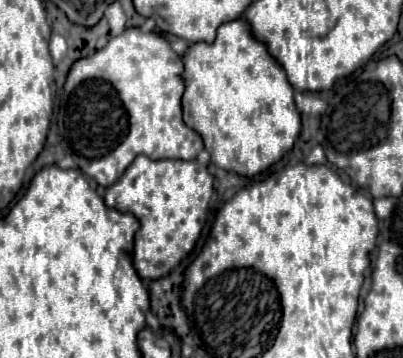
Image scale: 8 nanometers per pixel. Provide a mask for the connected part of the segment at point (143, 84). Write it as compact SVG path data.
M126 29L112 37L106 47L92 55L80 57L68 71L60 105L66 111L66 139L70 153L78 167L98 185L110 187L120 179L136 155L150 159L196 159L204 143L196 131L182 121L182 59L160 33L142 33L140 29Z

